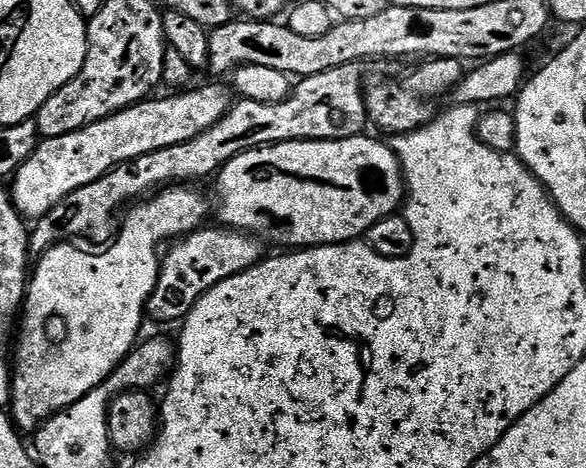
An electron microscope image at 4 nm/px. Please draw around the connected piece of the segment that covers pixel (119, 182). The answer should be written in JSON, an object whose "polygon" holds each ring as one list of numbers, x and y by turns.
{"polygon":[[348,63,327,69,327,73,306,75,287,98,278,103,241,99,234,102,233,108,215,125,211,125,211,129,199,133,199,137,183,141,183,145,171,145,167,149,155,149,155,153,143,153,143,157,119,164,99,177,99,181,91,181,91,185,83,185,83,189,75,189,75,193,63,197,63,201,59,201,51,213,36,220,29,236,30,252,40,257,58,243,85,241,81,239,94,239,101,243,97,245,108,244,119,230,117,210,121,206,124,208,170,185,189,185,197,181,193,179,216,176,224,163,244,151,270,147,273,143,346,139,362,134,367,127,367,116,366,88,361,87,361,69,361,63]]}

